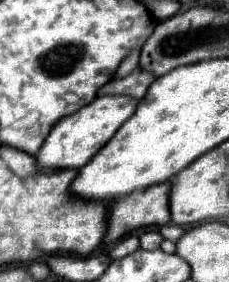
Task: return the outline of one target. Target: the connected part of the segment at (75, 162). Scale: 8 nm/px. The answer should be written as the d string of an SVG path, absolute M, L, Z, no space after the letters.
M98 96L88 106L76 110L76 114L64 116L54 124L48 138L36 152L36 164L38 168L50 168L50 170L78 170L82 168L114 134L116 130L134 114L136 110L134 98L124 96Z

